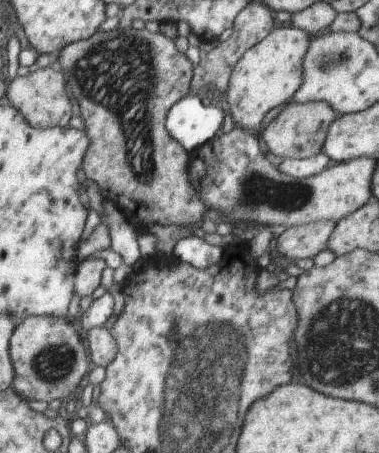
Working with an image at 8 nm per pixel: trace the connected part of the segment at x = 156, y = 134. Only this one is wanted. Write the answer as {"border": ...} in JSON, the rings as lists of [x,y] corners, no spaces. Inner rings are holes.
{"border":[[[132,27],[97,32],[89,40],[62,48],[56,65],[68,76],[68,92],[78,101],[87,129],[89,149],[83,164],[85,178],[98,184],[100,192],[121,207],[138,229],[145,229],[149,224],[199,225],[205,205],[189,182],[190,153],[167,128],[168,112],[191,91],[195,74],[195,67],[183,51],[179,52],[174,40],[160,32]]]}

